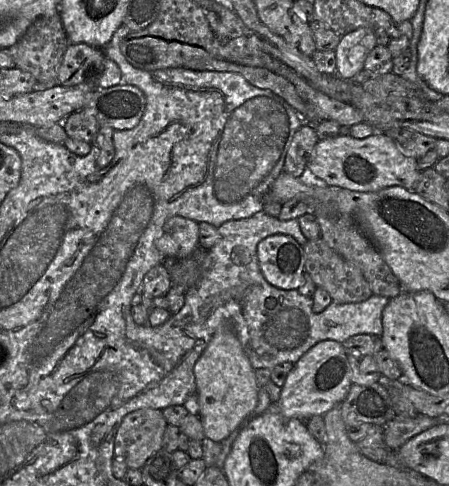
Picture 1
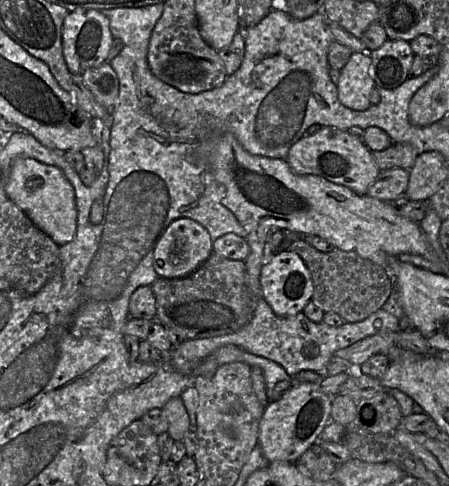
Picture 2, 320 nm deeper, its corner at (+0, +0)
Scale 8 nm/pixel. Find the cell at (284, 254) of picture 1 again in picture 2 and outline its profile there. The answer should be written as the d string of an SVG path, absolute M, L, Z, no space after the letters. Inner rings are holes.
M283 250L264 262L260 272L261 294L273 312L282 317L293 316L303 311L312 299L313 282L304 261L295 252Z

